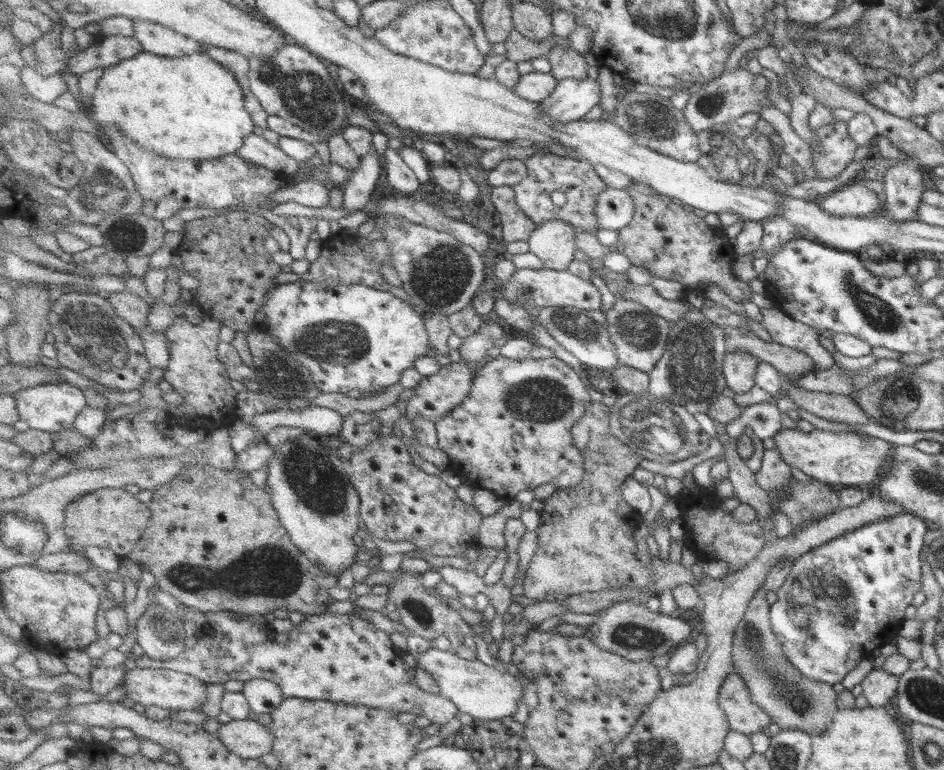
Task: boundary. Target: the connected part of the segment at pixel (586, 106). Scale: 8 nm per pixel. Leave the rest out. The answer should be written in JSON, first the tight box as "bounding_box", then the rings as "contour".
{"bounding_box":[540,75,602,124],"contour":[[[589,75],[586,78],[571,78],[559,81],[556,91],[540,104],[542,112],[554,122],[570,124],[584,119],[602,104],[602,85]]]}

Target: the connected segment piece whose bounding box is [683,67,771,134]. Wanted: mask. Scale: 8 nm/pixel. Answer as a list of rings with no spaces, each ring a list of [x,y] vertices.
[[[739,67],[734,72],[727,72],[714,79],[712,83],[705,83],[694,89],[690,105],[683,111],[686,114],[688,124],[696,130],[696,134],[706,129],[725,128],[728,123],[736,121],[746,113],[760,114],[764,107],[770,107],[768,92],[770,83],[767,84],[766,91],[757,93],[754,90],[754,82],[757,75],[748,72],[748,69]]]

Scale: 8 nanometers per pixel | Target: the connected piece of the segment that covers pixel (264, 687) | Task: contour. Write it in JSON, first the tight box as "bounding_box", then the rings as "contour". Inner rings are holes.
{"bounding_box":[244,678,286,715],"contour":[[[254,678],[244,683],[244,694],[249,698],[254,713],[272,715],[286,698],[277,682]]]}

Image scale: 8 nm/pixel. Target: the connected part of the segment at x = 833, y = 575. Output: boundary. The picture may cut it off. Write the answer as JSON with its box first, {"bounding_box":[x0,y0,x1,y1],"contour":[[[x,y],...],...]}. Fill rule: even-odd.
{"bounding_box":[769,513,928,685],"contour":[[[900,513],[888,518],[872,521],[866,523],[860,528],[845,532],[842,536],[834,537],[832,540],[826,541],[824,544],[818,545],[816,548],[805,552],[799,556],[790,569],[790,575],[786,577],[786,581],[778,588],[776,595],[778,600],[775,604],[769,607],[769,618],[776,641],[784,651],[783,656],[790,661],[804,676],[810,680],[817,680],[818,682],[826,682],[833,685],[836,682],[842,682],[844,676],[850,670],[856,668],[858,663],[865,659],[872,659],[873,651],[879,649],[887,643],[894,642],[894,639],[899,636],[899,630],[902,629],[905,622],[904,614],[906,608],[912,604],[914,595],[922,590],[922,572],[921,566],[922,547],[924,546],[924,534],[928,532],[928,522],[916,518],[910,513]]]}

